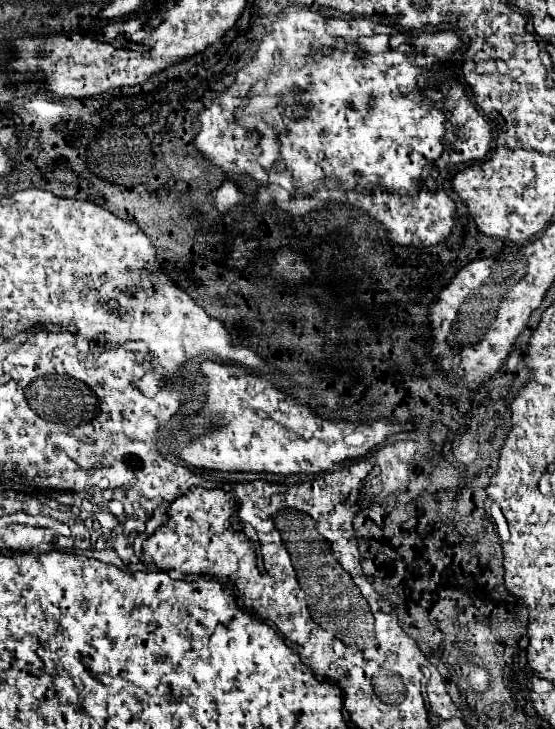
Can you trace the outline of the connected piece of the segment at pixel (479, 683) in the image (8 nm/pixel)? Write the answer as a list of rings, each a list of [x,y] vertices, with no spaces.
[[[473,669],[473,673],[469,675],[471,687],[473,687],[477,693],[481,693],[481,691],[489,685],[487,679],[489,679],[489,677],[487,677],[487,671],[485,671],[485,669]]]

